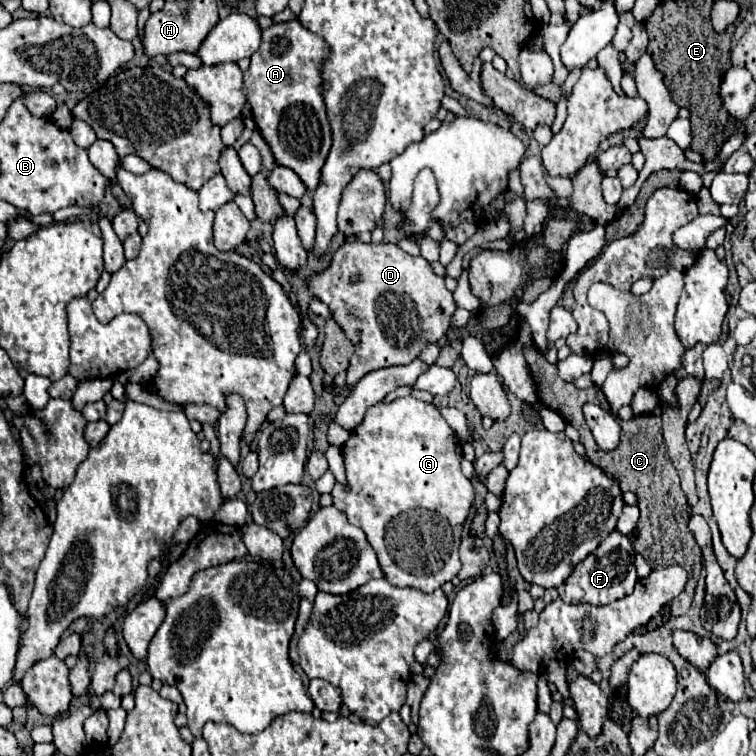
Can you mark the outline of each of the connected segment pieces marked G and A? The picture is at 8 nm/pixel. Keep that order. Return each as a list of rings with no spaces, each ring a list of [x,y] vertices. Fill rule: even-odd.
[[[406,396],[406,398],[396,398],[392,402],[378,402],[374,406],[368,408],[364,420],[350,430],[350,438],[340,446],[342,456],[344,456],[344,464],[346,464],[346,478],[348,478],[348,492],[342,488],[342,484],[336,484],[332,490],[332,500],[334,506],[346,514],[348,522],[354,526],[360,526],[366,532],[368,542],[372,544],[372,548],[378,554],[378,560],[382,564],[382,570],[386,574],[386,580],[394,586],[406,586],[406,588],[416,588],[422,592],[434,592],[436,588],[440,588],[444,582],[452,580],[458,572],[460,572],[460,560],[458,560],[458,546],[460,546],[460,534],[462,534],[462,524],[468,516],[468,510],[474,502],[474,488],[470,484],[470,480],[462,474],[460,470],[460,460],[462,460],[462,444],[456,436],[456,432],[448,426],[448,422],[442,418],[442,414],[438,412],[436,406],[426,404],[422,400],[416,400],[414,396]]]
[[[290,20],[262,30],[260,48],[252,54],[250,68],[244,72],[254,122],[268,142],[276,164],[292,168],[308,190],[318,186],[320,170],[332,144],[326,106],[320,94],[320,68],[328,54],[330,50],[320,36],[308,32],[298,20]]]

